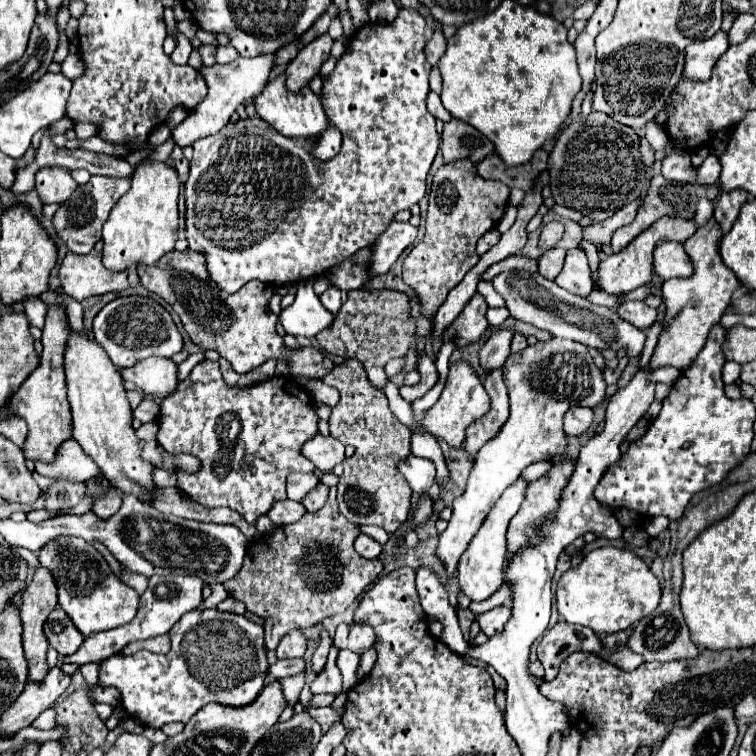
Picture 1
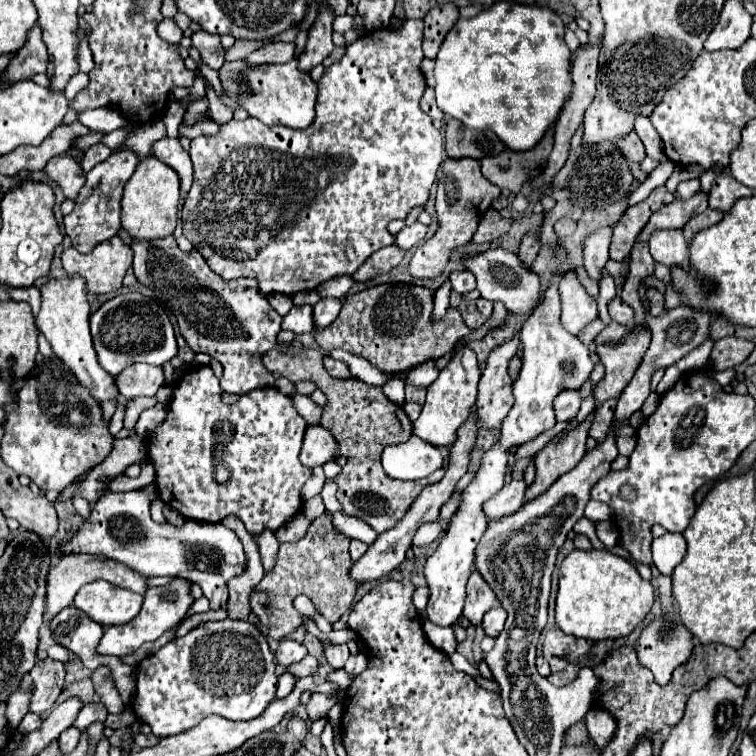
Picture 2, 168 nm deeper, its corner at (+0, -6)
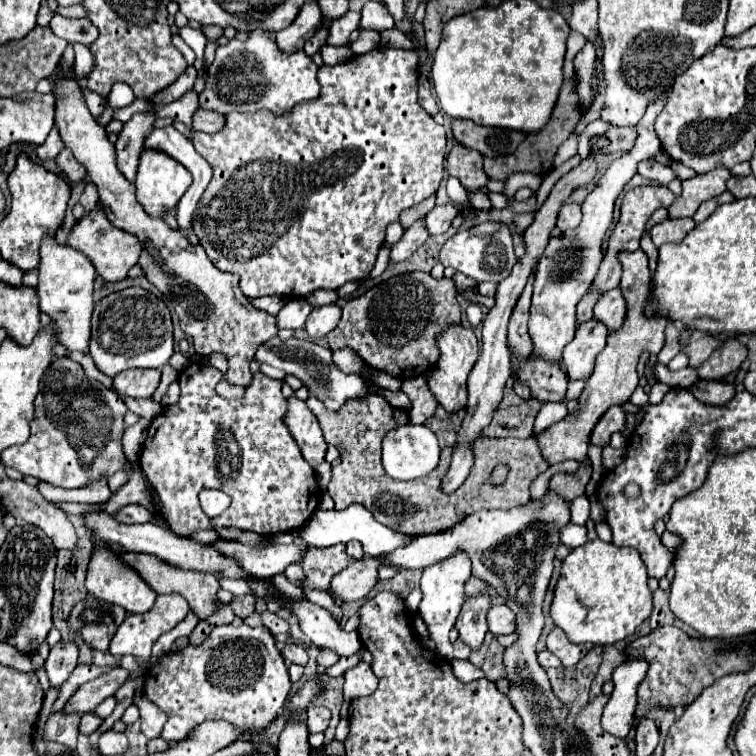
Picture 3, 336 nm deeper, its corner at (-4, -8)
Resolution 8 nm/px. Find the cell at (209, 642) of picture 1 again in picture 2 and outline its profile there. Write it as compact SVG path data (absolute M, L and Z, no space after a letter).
M242 619L208 621L138 663L132 711L152 727L156 737L192 729L208 715L248 721L258 717L274 699L278 681L274 669L268 639L256 625Z

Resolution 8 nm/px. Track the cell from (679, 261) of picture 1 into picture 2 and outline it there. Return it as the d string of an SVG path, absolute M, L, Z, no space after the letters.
M680 229L656 231L650 237L648 245L650 245L650 255L654 257L654 261L658 261L666 267L688 269L690 253L688 253L688 243L684 241Z

